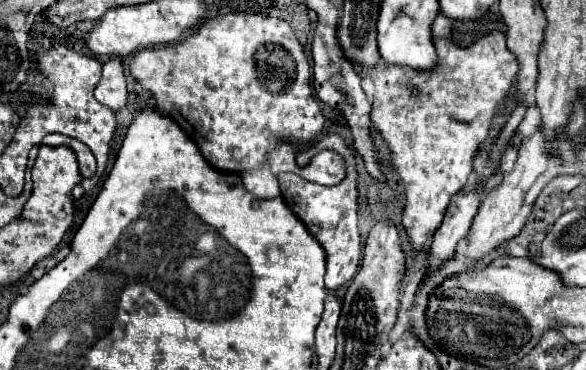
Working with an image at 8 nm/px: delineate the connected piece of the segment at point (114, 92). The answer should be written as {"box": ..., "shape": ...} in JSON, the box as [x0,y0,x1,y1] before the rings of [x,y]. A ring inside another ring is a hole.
{"box":[94,58,128,112],"shape":[[[112,58],[104,64],[104,72],[94,90],[94,96],[100,104],[108,106],[114,112],[124,108],[128,90],[126,90],[126,78],[124,78],[124,68],[120,60]]]}

